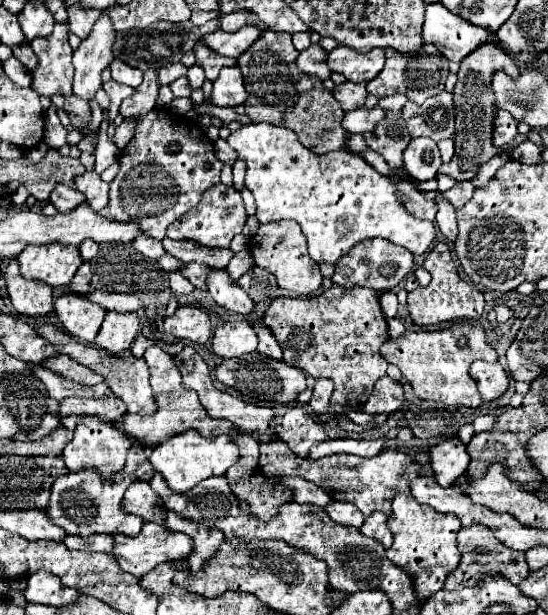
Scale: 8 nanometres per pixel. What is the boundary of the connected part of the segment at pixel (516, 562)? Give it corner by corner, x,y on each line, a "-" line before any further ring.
473,524
473,526
461,528
457,542
459,542
459,552
461,552
461,562
457,564
453,572
449,572
449,578
445,580
445,590
459,590
465,586
473,586
475,582
483,578
481,574
501,574
509,578
513,584
521,584
529,576
525,554
517,550
509,550
501,542
497,542
497,538
487,526

